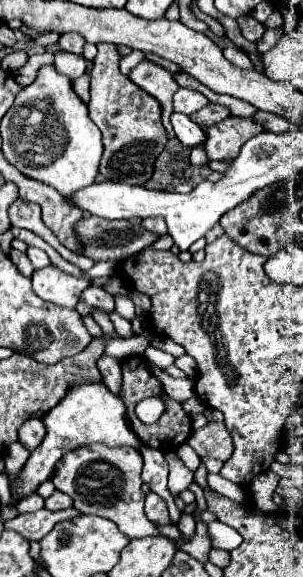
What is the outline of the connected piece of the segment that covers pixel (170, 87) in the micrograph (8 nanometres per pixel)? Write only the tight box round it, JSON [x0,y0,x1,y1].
[128,60,178,140]

